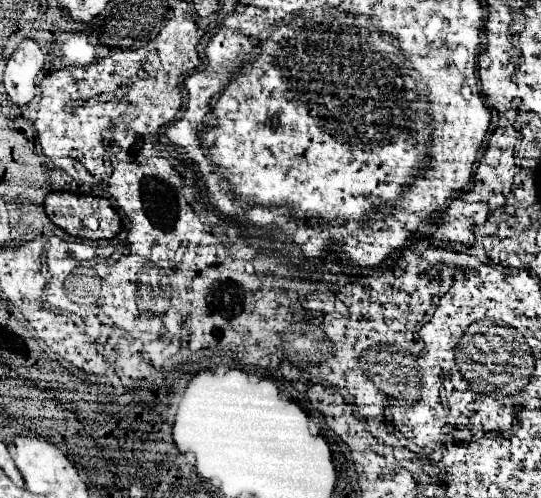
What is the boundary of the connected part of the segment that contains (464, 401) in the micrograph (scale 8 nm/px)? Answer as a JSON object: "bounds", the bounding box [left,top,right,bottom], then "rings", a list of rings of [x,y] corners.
{"bounds":[443,372,476,414],"rings":[[[453,372],[453,387],[448,379],[444,380],[443,386],[451,410],[460,414],[467,414],[470,411],[473,414],[475,413],[475,410],[471,408],[471,403],[474,401],[476,394],[469,389],[467,381],[461,379],[459,372]]]}

